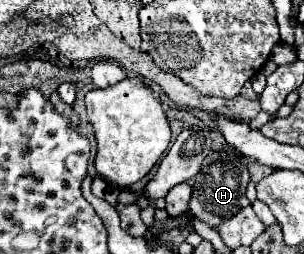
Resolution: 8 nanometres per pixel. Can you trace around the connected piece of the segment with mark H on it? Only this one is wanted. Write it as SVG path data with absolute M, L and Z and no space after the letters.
M224 149L218 153L210 153L204 163L200 173L194 177L192 183L192 199L188 205L188 211L198 217L200 221L208 223L210 227L218 227L226 219L234 217L242 207L250 205L246 199L246 185L248 185L248 167L242 161L242 155L238 155L234 149Z

